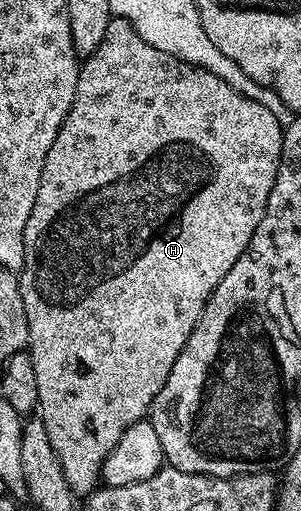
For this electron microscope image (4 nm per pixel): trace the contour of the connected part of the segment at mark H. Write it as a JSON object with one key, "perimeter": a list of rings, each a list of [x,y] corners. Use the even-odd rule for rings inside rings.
{"perimeter":[[[112,16],[109,27],[105,27],[105,35],[101,38],[97,51],[93,51],[80,64],[77,91],[73,95],[69,115],[65,115],[65,119],[61,123],[61,131],[57,131],[57,139],[53,139],[53,147],[49,147],[49,155],[45,155],[45,167],[41,167],[41,183],[37,187],[37,199],[33,203],[33,211],[25,223],[23,267],[17,273],[21,287],[21,303],[25,303],[25,319],[29,323],[27,343],[33,359],[33,372],[37,375],[37,399],[39,400],[37,417],[38,420],[45,423],[45,431],[49,431],[49,443],[53,443],[53,451],[57,451],[57,459],[61,459],[61,471],[65,471],[65,479],[69,483],[72,493],[90,495],[96,491],[109,451],[113,451],[113,447],[117,447],[117,443],[126,429],[133,427],[133,423],[144,420],[150,414],[153,399],[157,399],[157,391],[161,391],[161,387],[165,387],[165,379],[169,379],[169,371],[173,371],[173,363],[177,363],[177,355],[181,355],[193,327],[201,319],[201,311],[205,307],[205,303],[210,299],[217,283],[221,283],[221,279],[225,279],[225,275],[229,275],[229,267],[233,267],[233,263],[237,263],[237,259],[241,259],[245,247],[249,247],[249,239],[253,239],[253,231],[257,231],[257,227],[265,215],[265,207],[269,203],[269,195],[273,192],[273,183],[277,179],[277,167],[283,146],[283,131],[281,123],[277,123],[277,119],[273,115],[273,111],[269,111],[269,107],[261,107],[261,103],[253,103],[253,99],[233,91],[233,87],[229,87],[229,83],[225,83],[225,79],[217,79],[217,75],[213,75],[209,71],[199,69],[196,65],[190,65],[184,61],[178,61],[173,55],[165,55],[165,51],[157,51],[157,47],[145,43],[145,39],[141,39],[141,35],[137,35],[134,27],[123,17]]]}

